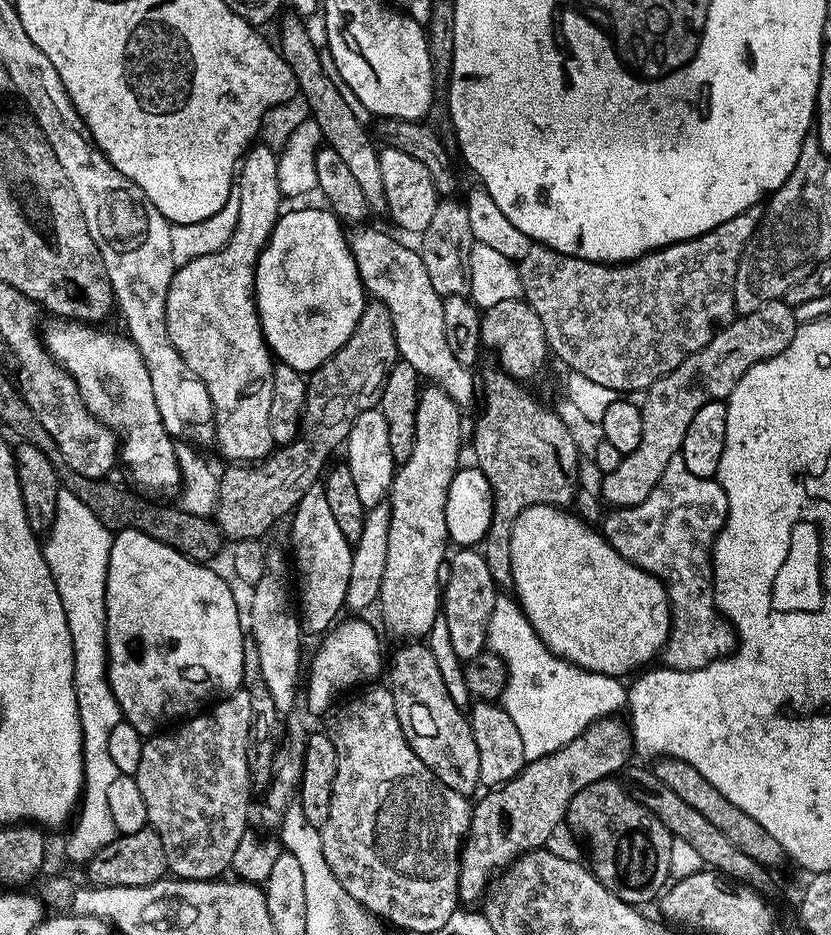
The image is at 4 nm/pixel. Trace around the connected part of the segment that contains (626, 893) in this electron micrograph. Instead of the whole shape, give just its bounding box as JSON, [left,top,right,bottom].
[566,778,674,906]

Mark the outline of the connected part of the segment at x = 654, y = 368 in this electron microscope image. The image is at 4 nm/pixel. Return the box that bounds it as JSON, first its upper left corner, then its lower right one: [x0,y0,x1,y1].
[518,240,734,394]

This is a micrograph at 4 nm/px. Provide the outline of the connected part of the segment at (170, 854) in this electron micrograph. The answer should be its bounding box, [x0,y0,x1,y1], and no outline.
[134,690,254,880]

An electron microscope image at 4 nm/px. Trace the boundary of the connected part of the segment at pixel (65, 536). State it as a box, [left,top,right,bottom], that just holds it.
[42,490,122,866]

